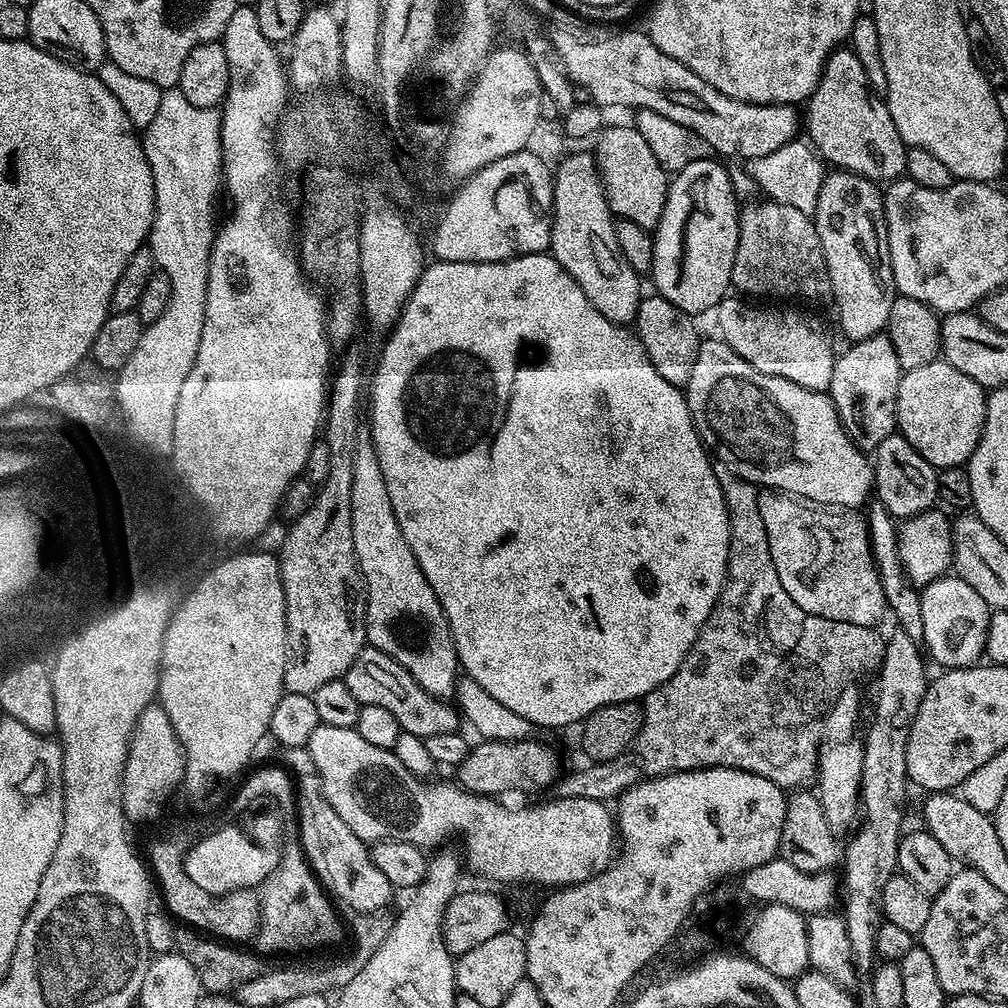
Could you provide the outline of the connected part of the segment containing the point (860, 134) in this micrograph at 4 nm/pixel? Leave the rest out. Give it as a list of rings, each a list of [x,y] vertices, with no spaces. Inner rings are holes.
[[[851,47],[837,48],[826,62],[818,86],[806,101],[802,124],[806,132],[808,128],[812,148],[822,161],[832,163],[833,169],[853,172],[873,182],[891,182],[905,175],[909,147],[898,134],[894,118],[890,118],[885,97],[873,89]]]

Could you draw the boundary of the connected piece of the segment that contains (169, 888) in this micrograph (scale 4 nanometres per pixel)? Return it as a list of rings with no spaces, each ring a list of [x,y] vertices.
[[[150,848],[150,858],[150,868],[158,881],[159,891],[160,888],[164,891],[163,907],[181,925],[195,928],[224,942],[248,942],[253,939],[260,924],[260,897],[253,889],[239,888],[224,896],[211,896],[195,882],[190,882],[184,864],[176,864],[176,848]]]

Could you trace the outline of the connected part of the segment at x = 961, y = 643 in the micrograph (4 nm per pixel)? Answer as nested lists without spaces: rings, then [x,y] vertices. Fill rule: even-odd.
[[[945,574],[923,587],[920,600],[925,631],[922,644],[927,655],[932,655],[944,670],[975,665],[985,655],[990,615],[988,603],[978,598],[978,590],[974,590],[974,586],[970,586],[955,574]]]

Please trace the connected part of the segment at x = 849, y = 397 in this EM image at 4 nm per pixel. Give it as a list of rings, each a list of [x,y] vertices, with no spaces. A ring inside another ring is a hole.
[[[887,334],[857,340],[847,347],[836,357],[834,378],[830,378],[827,393],[832,397],[848,437],[860,447],[861,452],[872,454],[885,438],[890,438],[897,431],[896,403],[902,369],[898,354],[894,354],[894,342],[890,342]]]

